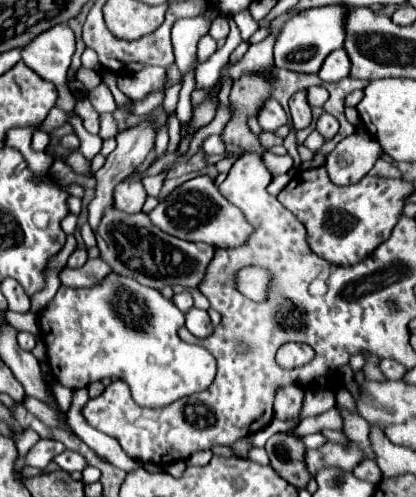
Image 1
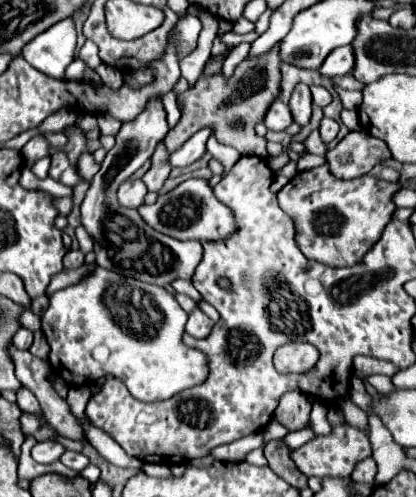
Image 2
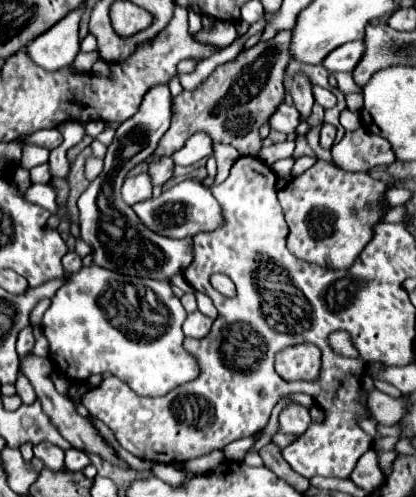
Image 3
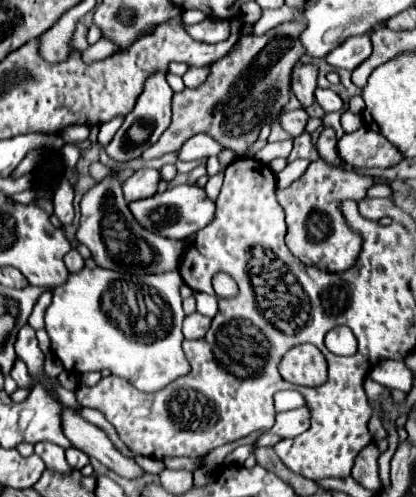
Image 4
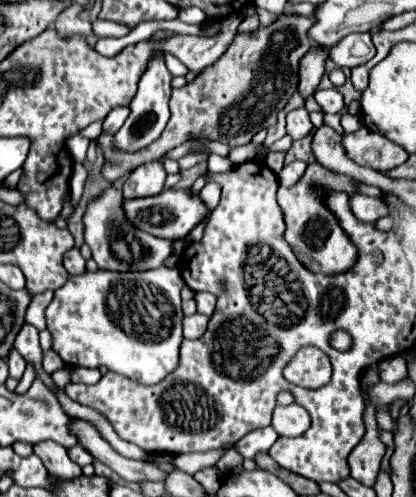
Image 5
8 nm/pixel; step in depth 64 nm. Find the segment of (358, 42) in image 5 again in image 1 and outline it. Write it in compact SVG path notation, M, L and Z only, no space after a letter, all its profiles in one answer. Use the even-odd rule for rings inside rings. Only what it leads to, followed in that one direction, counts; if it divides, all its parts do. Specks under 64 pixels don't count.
M340 48L336 52L332 52L328 56L328 60L324 60L318 76L324 80L324 82L336 82L336 80L342 80L344 76L348 76L350 72L350 58L348 54Z

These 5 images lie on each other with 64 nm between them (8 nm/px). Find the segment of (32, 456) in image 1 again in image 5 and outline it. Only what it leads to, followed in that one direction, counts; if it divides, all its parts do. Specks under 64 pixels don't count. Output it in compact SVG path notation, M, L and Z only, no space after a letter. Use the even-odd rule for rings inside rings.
M40 442L40 444L36 444L34 454L44 462L46 470L56 478L70 480L70 478L76 478L76 476L82 474L82 468L68 458L66 448L56 444L56 442Z

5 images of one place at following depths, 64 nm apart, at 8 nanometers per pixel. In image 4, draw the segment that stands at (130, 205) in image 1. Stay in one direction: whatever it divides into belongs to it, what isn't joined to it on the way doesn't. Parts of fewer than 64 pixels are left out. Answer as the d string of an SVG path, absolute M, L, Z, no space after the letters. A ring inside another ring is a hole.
M150 168L136 170L124 182L124 198L126 198L126 202L134 202L134 200L142 200L142 198L154 196L156 188L158 188L158 182L160 182L158 170L150 170Z

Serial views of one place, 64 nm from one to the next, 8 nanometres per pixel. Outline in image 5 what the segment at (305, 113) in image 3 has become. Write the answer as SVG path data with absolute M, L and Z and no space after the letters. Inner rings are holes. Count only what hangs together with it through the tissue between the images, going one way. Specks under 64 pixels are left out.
M312 48L302 60L298 70L298 92L306 100L314 94L322 74L324 74L324 60L328 58L328 52L324 48Z

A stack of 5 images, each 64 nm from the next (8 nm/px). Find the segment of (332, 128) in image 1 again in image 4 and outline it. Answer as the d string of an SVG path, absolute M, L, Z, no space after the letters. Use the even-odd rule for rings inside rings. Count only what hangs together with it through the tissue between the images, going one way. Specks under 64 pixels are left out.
M324 128L324 130L322 130L322 134L320 134L320 138L318 138L316 148L318 148L320 156L322 156L328 164L342 166L342 168L350 170L350 166L346 166L346 164L338 158L338 154L336 154L336 134L334 134L334 130L332 130L332 128Z

